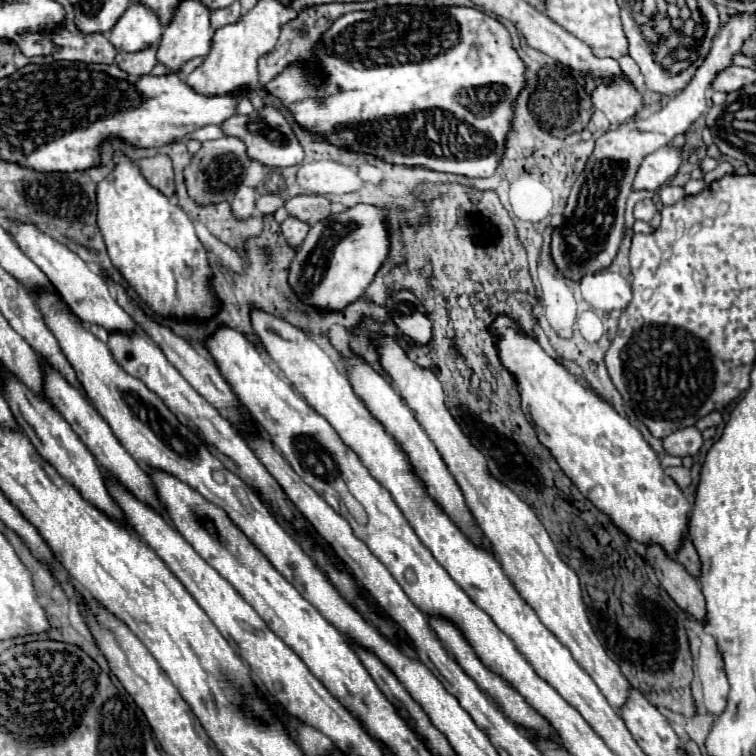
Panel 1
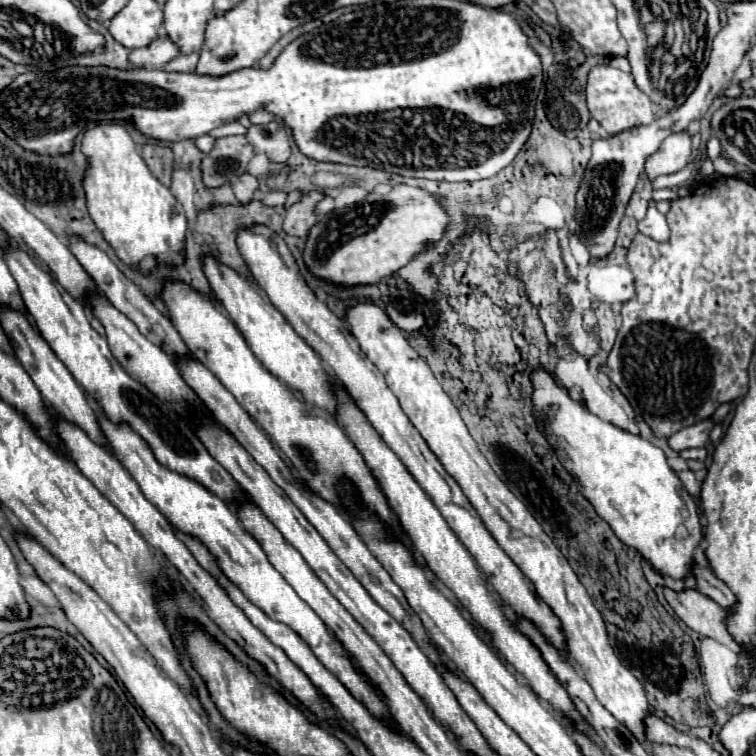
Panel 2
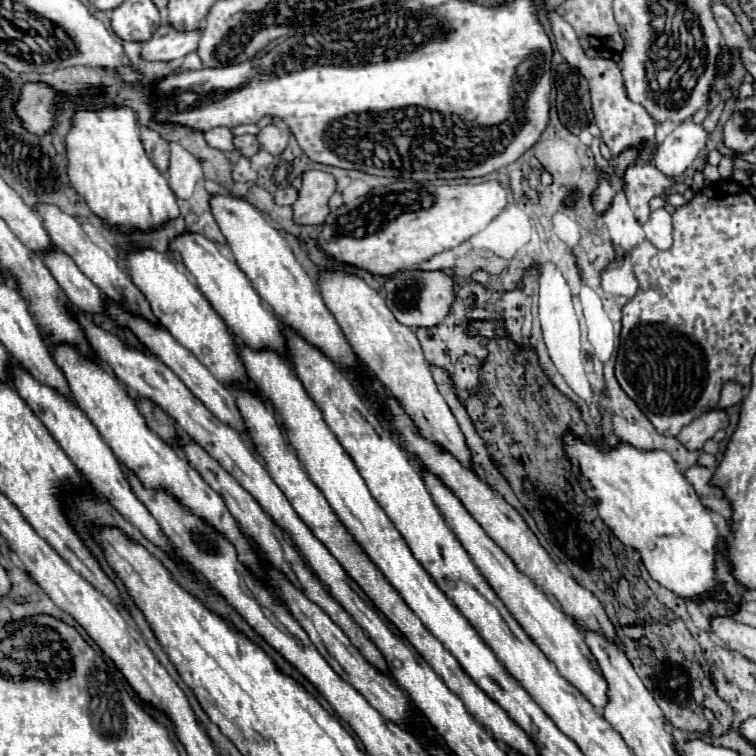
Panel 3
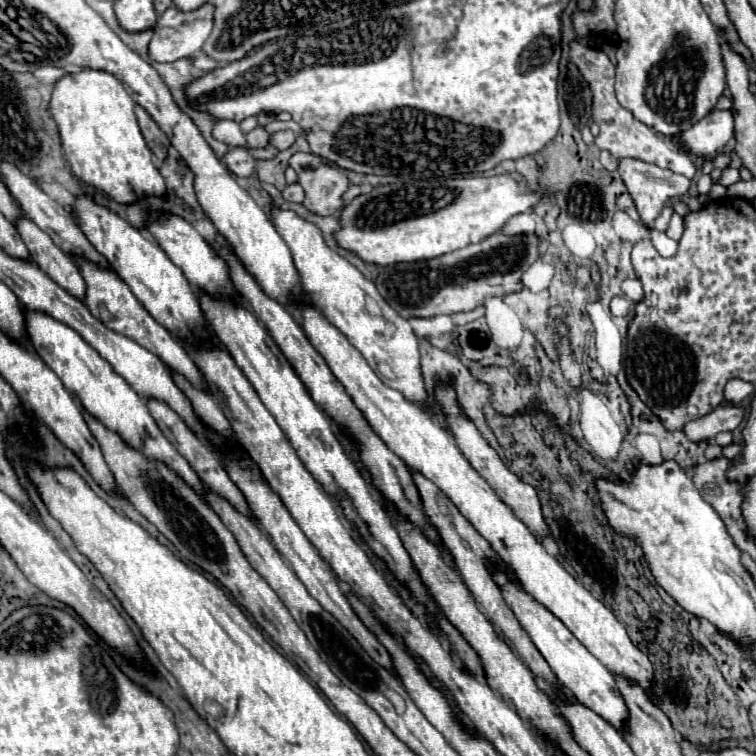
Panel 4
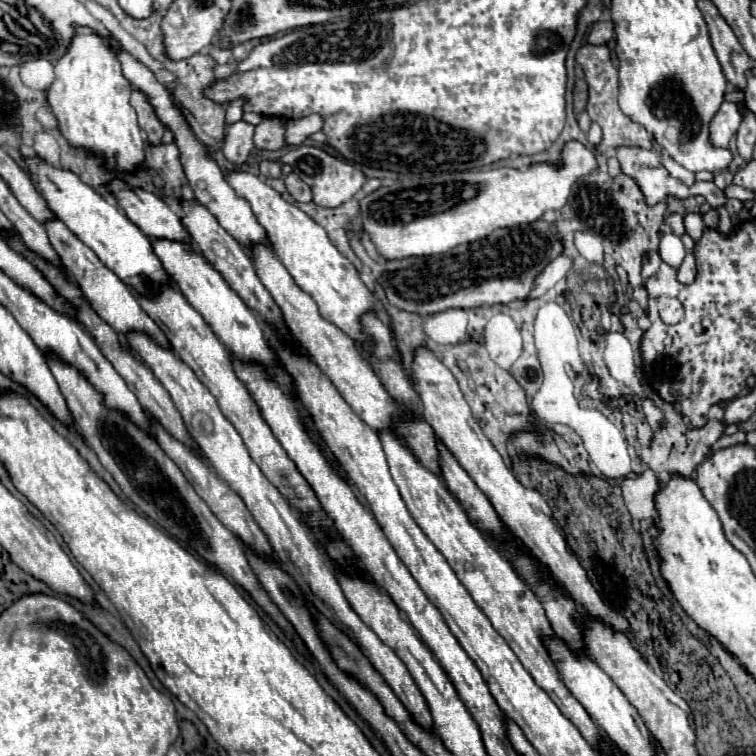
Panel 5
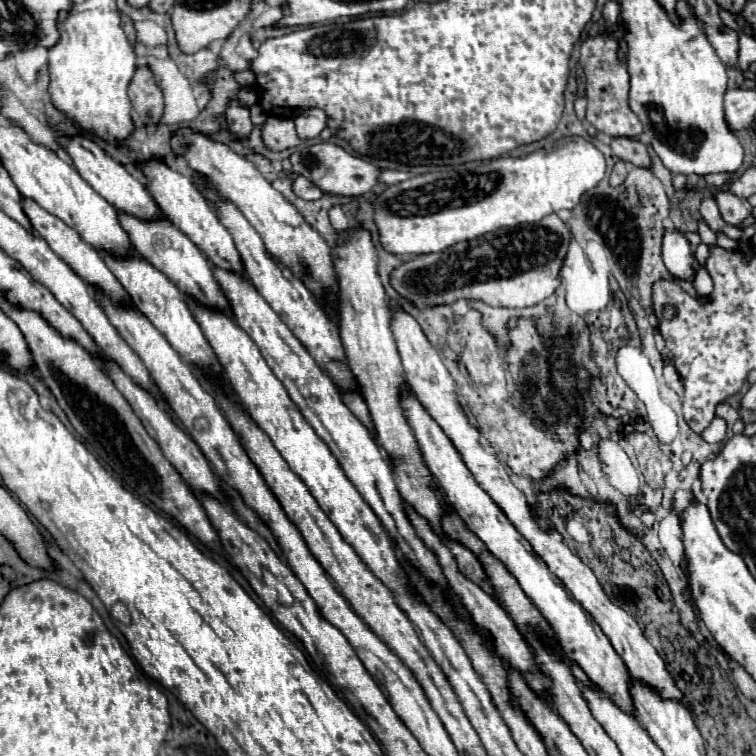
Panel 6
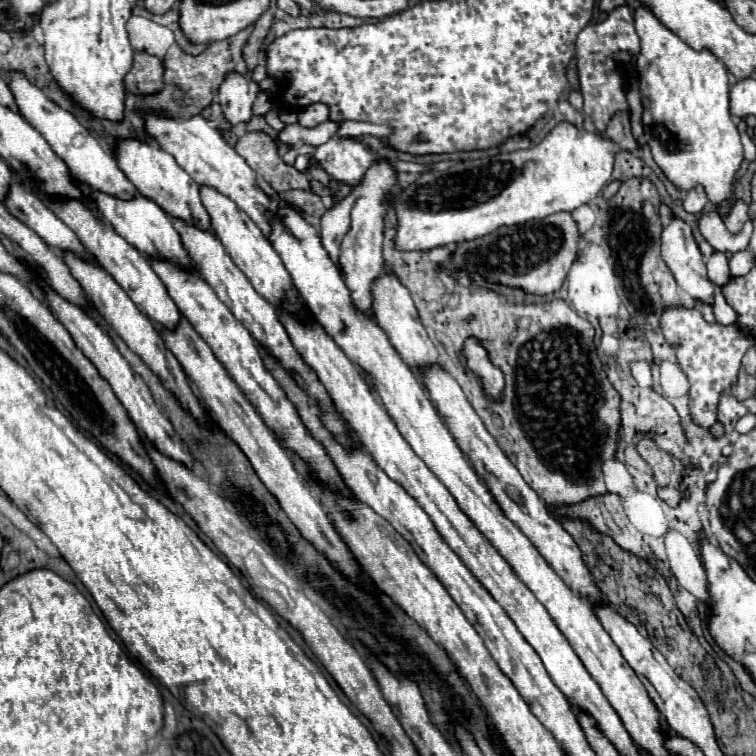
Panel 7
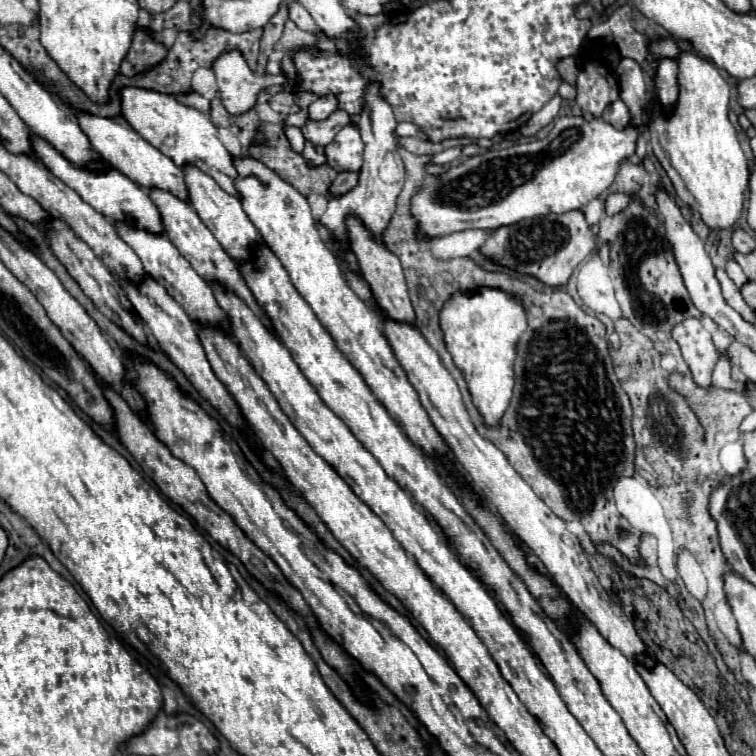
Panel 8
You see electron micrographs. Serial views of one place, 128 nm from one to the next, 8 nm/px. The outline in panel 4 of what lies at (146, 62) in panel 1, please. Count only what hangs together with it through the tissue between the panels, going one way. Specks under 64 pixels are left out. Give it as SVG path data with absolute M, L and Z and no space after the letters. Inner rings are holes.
M206 2L196 10L182 12L176 6L170 6L154 26L154 38L150 42L150 58L156 62L176 62L186 56L196 56L204 42L212 32L212 18L214 18L214 4Z

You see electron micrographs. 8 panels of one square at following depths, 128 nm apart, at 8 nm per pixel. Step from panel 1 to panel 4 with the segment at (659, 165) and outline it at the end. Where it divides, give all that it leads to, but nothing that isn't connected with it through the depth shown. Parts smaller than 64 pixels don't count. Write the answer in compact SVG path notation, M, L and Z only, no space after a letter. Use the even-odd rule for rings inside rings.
M712 110L692 130L686 130L678 138L688 144L692 154L712 156L720 152L734 134L734 116L730 110Z

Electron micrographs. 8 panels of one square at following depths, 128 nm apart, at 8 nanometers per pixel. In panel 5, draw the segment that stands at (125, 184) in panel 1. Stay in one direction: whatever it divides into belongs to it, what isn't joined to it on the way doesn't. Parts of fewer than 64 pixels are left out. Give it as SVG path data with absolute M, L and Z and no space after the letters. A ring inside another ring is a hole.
M76 26L74 38L66 54L54 64L54 82L48 88L48 104L58 118L60 132L72 146L90 148L102 156L112 170L128 172L144 160L146 142L130 106L132 84L122 74L118 50L110 46L110 38L100 36L94 28Z

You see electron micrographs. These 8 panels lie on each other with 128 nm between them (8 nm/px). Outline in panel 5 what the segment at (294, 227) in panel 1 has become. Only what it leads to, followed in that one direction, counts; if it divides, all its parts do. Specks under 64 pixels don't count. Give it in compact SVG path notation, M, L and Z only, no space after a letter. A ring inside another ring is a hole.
M300 146L300 148L294 148L294 150L288 150L280 162L286 162L292 166L292 170L312 188L312 194L314 194L314 202L318 206L328 206L328 208L334 208L334 206L340 206L344 202L348 202L350 198L354 198L362 186L366 184L366 176L362 170L358 170L352 162L344 160L344 158L336 158L328 152L324 152L322 148L318 146Z

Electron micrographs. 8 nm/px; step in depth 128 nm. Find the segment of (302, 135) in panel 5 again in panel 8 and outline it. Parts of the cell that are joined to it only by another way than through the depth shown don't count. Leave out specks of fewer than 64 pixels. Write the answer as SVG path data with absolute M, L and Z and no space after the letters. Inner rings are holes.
M322 96L322 98L318 98L316 102L310 104L308 112L310 112L310 118L312 118L312 120L324 120L324 118L328 118L336 108L338 108L338 100L336 100L334 96Z

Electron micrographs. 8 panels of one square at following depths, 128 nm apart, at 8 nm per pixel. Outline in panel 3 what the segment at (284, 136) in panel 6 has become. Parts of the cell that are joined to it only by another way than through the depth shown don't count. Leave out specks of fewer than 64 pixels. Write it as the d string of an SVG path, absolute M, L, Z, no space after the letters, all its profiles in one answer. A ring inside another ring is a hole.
M246 134L246 136L236 136L234 140L236 148L238 148L238 154L242 156L254 156L258 150L260 150L260 144L258 144L258 138L252 136L252 134Z

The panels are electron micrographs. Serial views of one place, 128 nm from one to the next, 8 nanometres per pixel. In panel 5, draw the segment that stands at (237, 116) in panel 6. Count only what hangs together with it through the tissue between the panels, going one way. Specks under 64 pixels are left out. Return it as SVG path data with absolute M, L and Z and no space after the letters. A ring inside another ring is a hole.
M238 120L238 122L230 124L226 128L226 138L224 138L224 146L222 146L224 156L236 166L244 164L248 154L254 148L252 136L254 136L254 126L252 124L248 124L244 120Z

